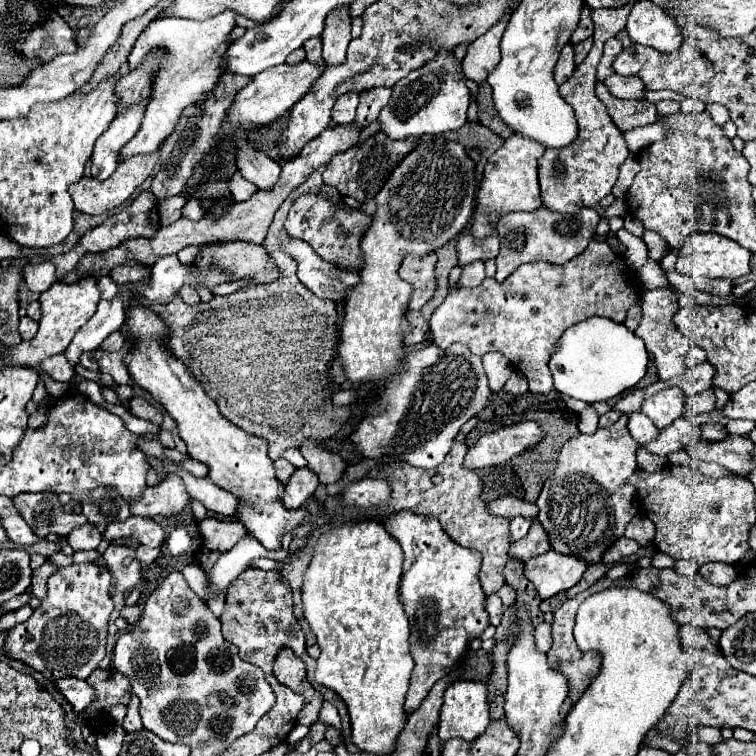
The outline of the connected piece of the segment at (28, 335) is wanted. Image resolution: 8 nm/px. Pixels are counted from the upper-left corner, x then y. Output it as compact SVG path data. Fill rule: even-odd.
M24 316L24 318L20 318L20 336L22 336L22 340L32 340L34 336L36 336L36 330L38 330L38 324L34 322L34 320L30 320L28 316Z

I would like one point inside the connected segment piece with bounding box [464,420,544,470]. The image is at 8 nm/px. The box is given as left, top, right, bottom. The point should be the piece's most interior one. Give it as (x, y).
(497, 447)

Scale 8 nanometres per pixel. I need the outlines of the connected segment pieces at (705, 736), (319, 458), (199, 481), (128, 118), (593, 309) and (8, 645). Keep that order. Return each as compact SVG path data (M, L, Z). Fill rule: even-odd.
M700 728L698 740L706 742L706 744L718 744L718 742L722 742L722 734L718 728Z
M306 444L302 446L302 456L306 458L306 468L312 470L322 484L334 484L342 478L346 464L340 456L328 452L320 444Z
M165 464L164 468L167 473L174 473L182 477L189 496L198 498L200 502L206 504L208 510L222 514L222 516L234 516L238 508L238 498L232 496L230 492L222 490L214 482L210 482L208 477L196 478L186 470L182 470L178 464Z
M148 98L140 104L134 104L132 108L126 108L118 118L112 120L108 130L96 140L92 152L92 176L96 180L110 178L118 168L118 152L138 132L146 104Z
M592 238L588 248L566 264L522 264L502 284L486 278L476 288L452 290L430 318L434 344L448 348L462 342L478 356L500 352L528 378L530 392L548 394L554 390L548 358L556 350L562 332L592 316L604 316L622 324L628 310L636 304L640 284L630 276L624 261L612 252L608 242ZM632 288L637 298L630 298Z
M70 564L58 568L50 576L46 598L34 614L26 622L6 630L4 652L14 660L22 660L52 682L66 676L86 680L104 658L108 620L114 610L110 590L112 576L102 564Z

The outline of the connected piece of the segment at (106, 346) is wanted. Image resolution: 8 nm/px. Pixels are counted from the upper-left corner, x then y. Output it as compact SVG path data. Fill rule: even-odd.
M112 332L104 342L102 342L102 350L106 352L114 352L114 350L120 350L122 348L122 342L124 342L124 336L120 332Z

